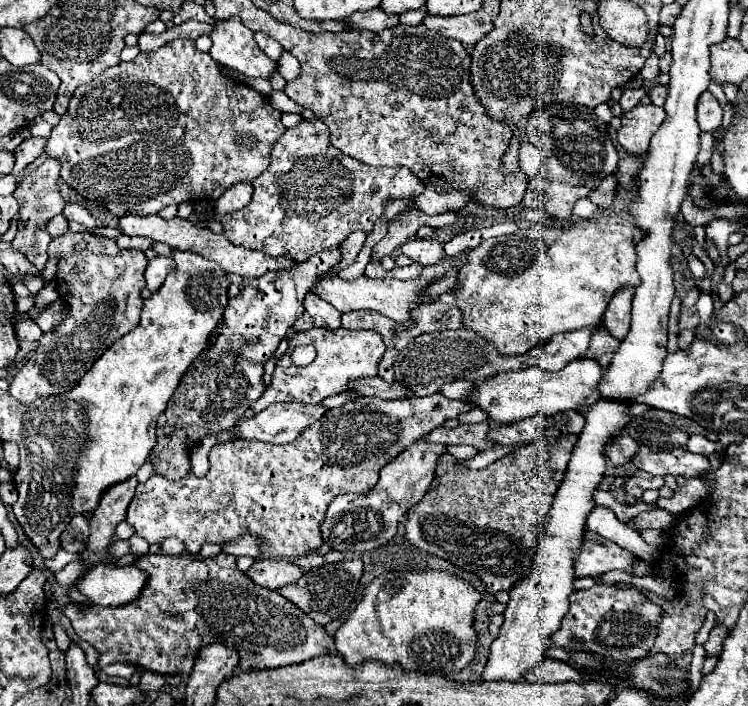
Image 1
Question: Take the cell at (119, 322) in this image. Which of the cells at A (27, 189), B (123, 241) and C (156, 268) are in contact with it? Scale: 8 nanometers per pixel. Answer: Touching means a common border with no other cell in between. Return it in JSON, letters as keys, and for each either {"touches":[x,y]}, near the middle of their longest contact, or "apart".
{"A":{"touches":[48,246]},"B":{"touches":[127,248]},"C":{"touches":[143,274]}}

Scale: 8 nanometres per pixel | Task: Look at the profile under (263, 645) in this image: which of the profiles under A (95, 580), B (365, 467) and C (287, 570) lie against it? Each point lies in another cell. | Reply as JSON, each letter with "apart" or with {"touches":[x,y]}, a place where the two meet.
{"A":{"touches":[136,598]},"B":{"touches":[193,555]},"C":{"touches":[257,583]}}

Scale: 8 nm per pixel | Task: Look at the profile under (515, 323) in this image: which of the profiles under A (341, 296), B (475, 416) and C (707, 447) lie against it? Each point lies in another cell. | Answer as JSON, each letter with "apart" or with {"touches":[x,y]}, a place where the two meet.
{"A":{"touches":[466,262]},"B":"apart","C":"apart"}

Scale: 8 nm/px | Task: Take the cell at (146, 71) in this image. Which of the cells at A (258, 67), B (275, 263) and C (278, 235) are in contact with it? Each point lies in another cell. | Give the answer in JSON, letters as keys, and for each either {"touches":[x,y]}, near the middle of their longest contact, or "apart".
{"A":{"touches":[213,59]},"B":{"touches":[138,214]},"C":{"touches":[270,156]}}

